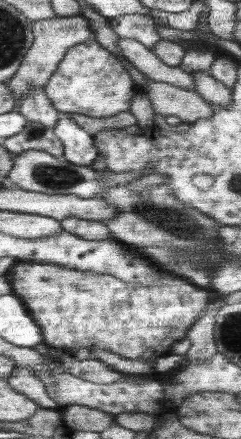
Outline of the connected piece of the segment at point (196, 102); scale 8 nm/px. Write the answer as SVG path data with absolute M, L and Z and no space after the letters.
M147 78L149 91L148 99L152 102L153 113L167 115L176 115L182 121L188 124L198 121L198 119L208 119L214 115L214 110L210 104L198 95L194 90L183 90L180 87L152 81Z

